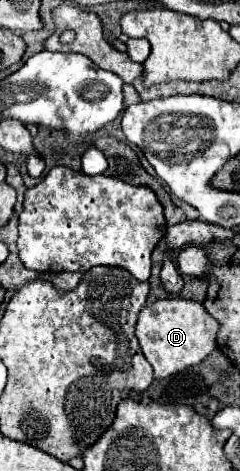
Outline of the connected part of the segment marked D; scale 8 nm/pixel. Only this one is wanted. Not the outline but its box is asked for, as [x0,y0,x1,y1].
[136,298,218,378]

